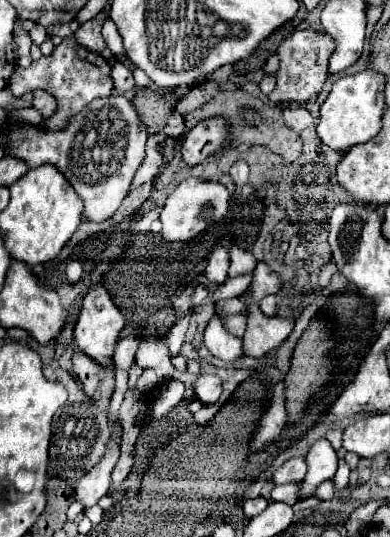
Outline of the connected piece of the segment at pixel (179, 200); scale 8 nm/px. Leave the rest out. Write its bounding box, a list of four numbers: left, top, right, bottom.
[160,178,230,240]

